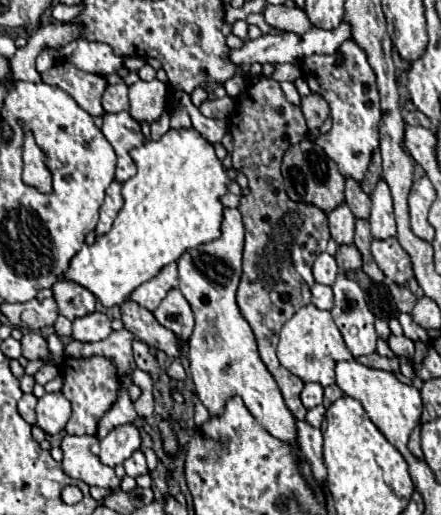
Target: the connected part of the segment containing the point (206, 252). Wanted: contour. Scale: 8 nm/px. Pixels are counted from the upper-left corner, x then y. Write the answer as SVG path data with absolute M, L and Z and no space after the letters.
M225 209L221 237L189 249L181 255L179 263L179 289L195 313L195 329L189 337L189 363L199 401L207 407L209 415L219 417L233 397L241 397L257 423L273 437L291 447L293 457L301 463L303 453L297 445L297 421L287 409L277 381L259 357L255 333L247 319L241 315L235 301L237 285L241 279L241 253L243 253L243 219L237 209Z

